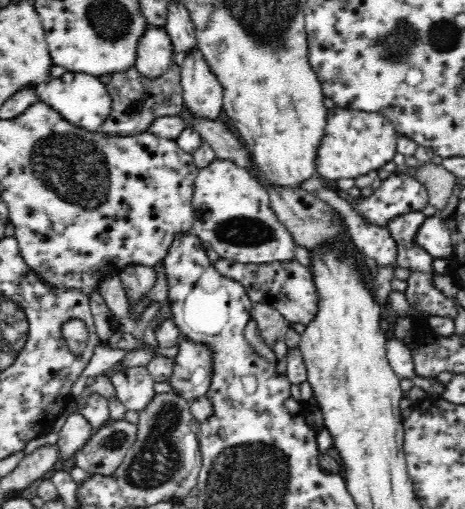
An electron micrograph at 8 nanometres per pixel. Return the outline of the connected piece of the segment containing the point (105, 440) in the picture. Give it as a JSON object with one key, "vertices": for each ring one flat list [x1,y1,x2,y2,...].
{"vertices":[[125,420,109,422,89,436,74,454,75,464,91,475,111,475,135,442,137,426]]}

